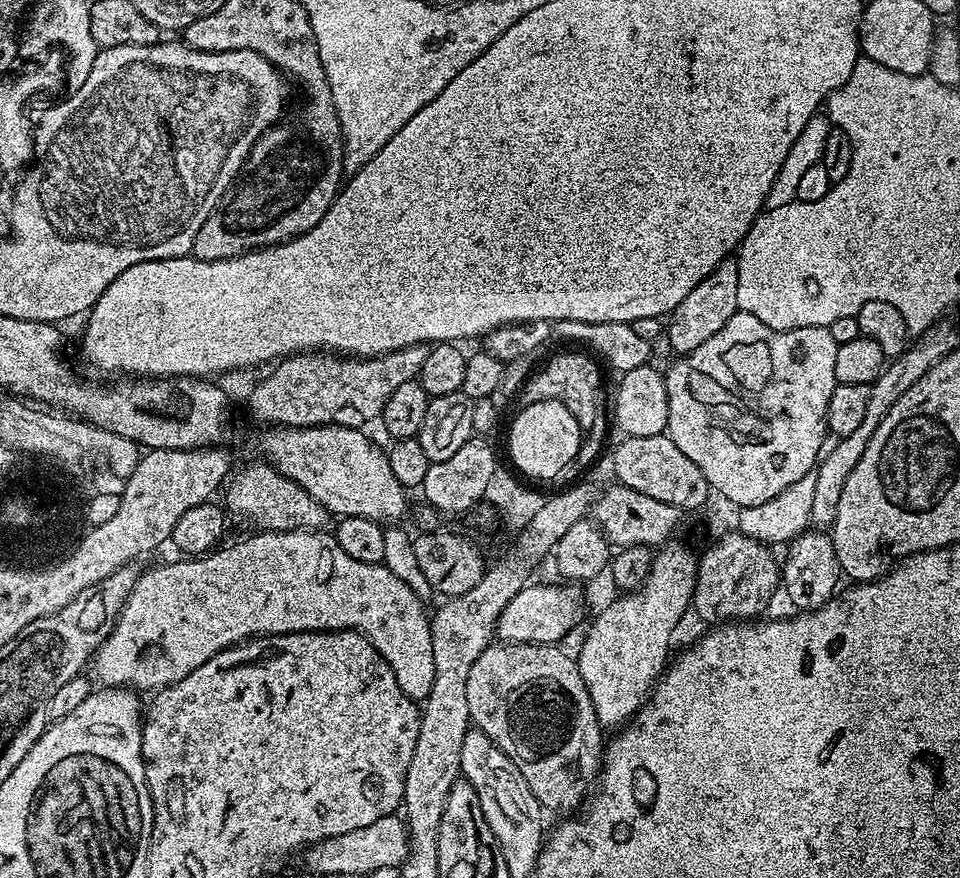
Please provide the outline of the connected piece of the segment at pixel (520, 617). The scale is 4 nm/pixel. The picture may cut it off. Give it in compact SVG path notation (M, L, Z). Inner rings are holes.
M529 583L507 603L496 624L497 637L503 643L553 644L568 635L582 620L586 610L584 594L574 584L562 587Z

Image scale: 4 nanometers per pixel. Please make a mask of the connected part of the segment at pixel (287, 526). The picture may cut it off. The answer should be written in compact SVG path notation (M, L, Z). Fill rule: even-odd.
M267 462L259 463L242 469L240 473L237 471L227 481L222 492L222 504L229 513L232 511L234 515L257 524L255 527L265 532L289 532L303 528L320 530L327 525L324 523L330 520L329 512L317 500L310 498L310 494L306 494L298 482L286 478Z

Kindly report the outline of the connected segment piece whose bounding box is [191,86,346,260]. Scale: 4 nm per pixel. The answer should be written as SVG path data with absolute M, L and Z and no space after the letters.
M331 88L314 89L305 98L304 105L290 116L267 128L256 139L250 154L239 165L239 178L232 181L206 222L202 222L192 243L191 255L200 260L229 260L243 252L253 252L255 248L268 248L271 244L293 240L322 222L346 176L346 137L340 125L340 113L332 101Z

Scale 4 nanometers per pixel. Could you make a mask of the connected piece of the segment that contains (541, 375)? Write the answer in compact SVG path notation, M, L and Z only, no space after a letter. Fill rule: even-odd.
M560 352L544 369L533 371L525 380L523 387L520 388L518 396L524 404L533 404L534 402L546 402L547 400L557 400L566 406L566 410L570 410L570 414L574 414L574 418L578 422L581 433L583 433L580 449L578 454L574 454L574 458L570 462L566 462L566 466L562 466L562 470L558 470L555 483L560 486L571 486L581 479L580 476L596 459L600 456L600 447L604 444L604 416L606 420L606 408L600 405L600 368L587 356L589 353L584 352Z

